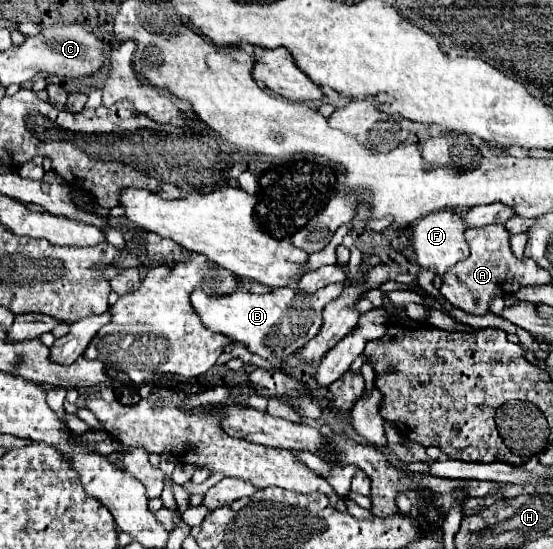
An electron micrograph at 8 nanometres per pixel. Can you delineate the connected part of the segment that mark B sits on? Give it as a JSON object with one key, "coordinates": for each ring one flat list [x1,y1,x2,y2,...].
{"coordinates":[[329,284,315,294,303,294,293,288,279,288,267,294,241,292,241,288,233,290,233,294,205,294,201,288,191,292,191,304,199,314,201,322,227,338,245,344,251,352,259,352,255,344,293,344,293,354,313,338,323,322,323,308,327,302,335,300,343,292,343,284]]}

